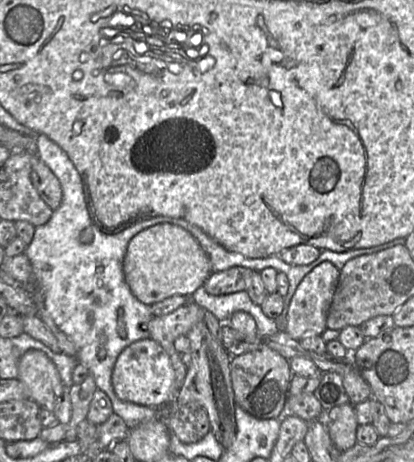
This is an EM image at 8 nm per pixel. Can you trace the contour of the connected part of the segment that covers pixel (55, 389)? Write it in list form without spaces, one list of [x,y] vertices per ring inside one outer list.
[[[30,349],[18,362],[18,378],[27,389],[29,399],[34,400],[40,407],[52,412],[59,423],[67,425],[71,419],[70,388],[66,386],[54,362],[42,351]]]

